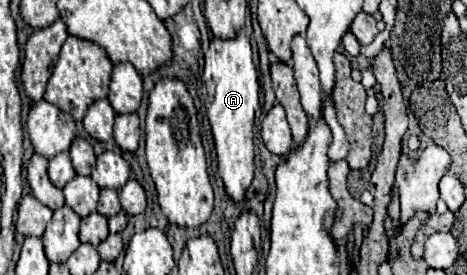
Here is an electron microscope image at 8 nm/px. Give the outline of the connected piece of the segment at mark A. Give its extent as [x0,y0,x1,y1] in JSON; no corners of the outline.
[202,30,258,202]

